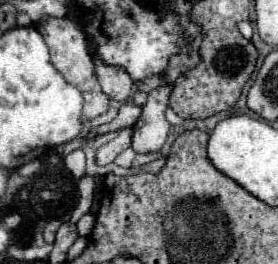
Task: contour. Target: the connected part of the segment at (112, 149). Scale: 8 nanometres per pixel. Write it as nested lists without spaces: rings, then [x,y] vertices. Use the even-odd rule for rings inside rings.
[[[125,128],[121,130],[117,136],[118,137],[101,146],[99,151],[97,151],[97,163],[99,163],[99,165],[111,163],[121,151],[131,145],[133,129]]]

